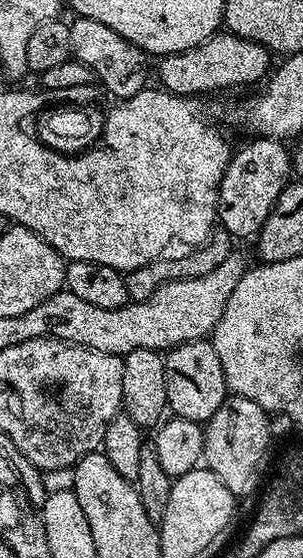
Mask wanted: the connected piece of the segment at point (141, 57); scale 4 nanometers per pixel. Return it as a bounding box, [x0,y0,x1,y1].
[69,16,148,101]

